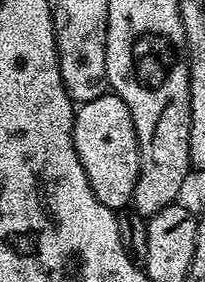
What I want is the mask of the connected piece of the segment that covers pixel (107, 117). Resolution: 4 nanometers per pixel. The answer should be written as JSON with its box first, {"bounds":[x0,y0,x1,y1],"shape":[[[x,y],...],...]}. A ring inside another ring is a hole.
{"bounds":[74,94,140,210],"shape":[[[107,94],[92,98],[92,102],[87,104],[77,105],[74,114],[74,145],[96,198],[100,198],[104,206],[115,210],[127,207],[134,199],[140,170],[140,150],[132,114],[128,114],[128,106],[124,106],[119,96]]]}

